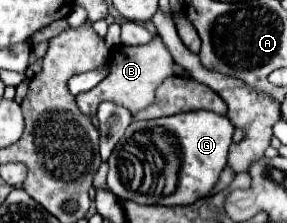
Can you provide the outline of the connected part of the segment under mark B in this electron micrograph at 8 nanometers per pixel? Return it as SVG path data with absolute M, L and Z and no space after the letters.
M155 37L151 43L147 45L139 45L139 47L127 47L127 45L119 45L111 51L109 55L109 63L111 63L111 75L105 77L97 87L93 87L91 91L79 93L77 95L77 103L79 109L93 117L99 103L103 101L113 101L113 103L121 103L125 105L133 115L145 107L149 107L155 99L155 89L169 77L173 75L173 59L171 53L167 51L167 47L163 45L163 41L159 37Z

